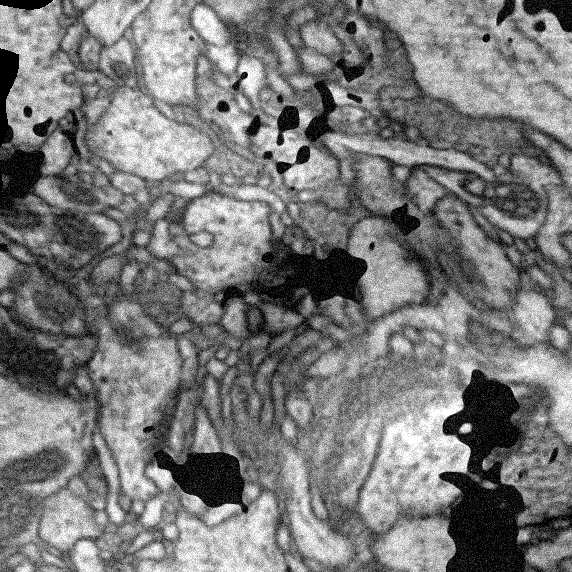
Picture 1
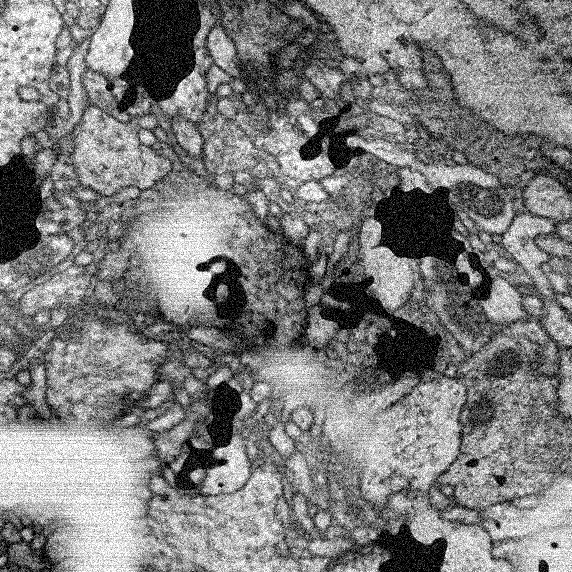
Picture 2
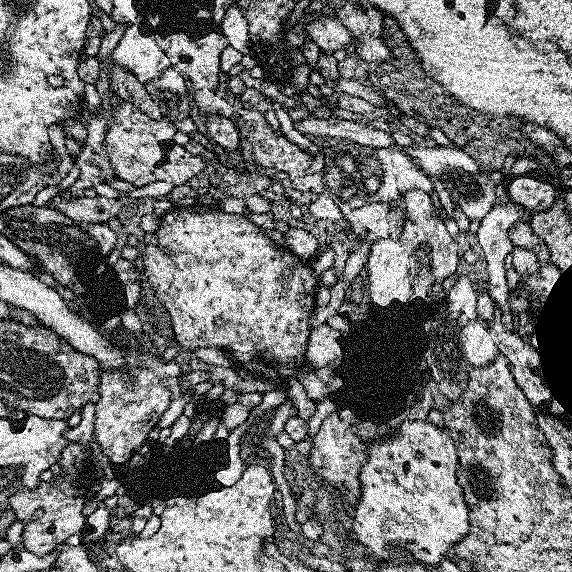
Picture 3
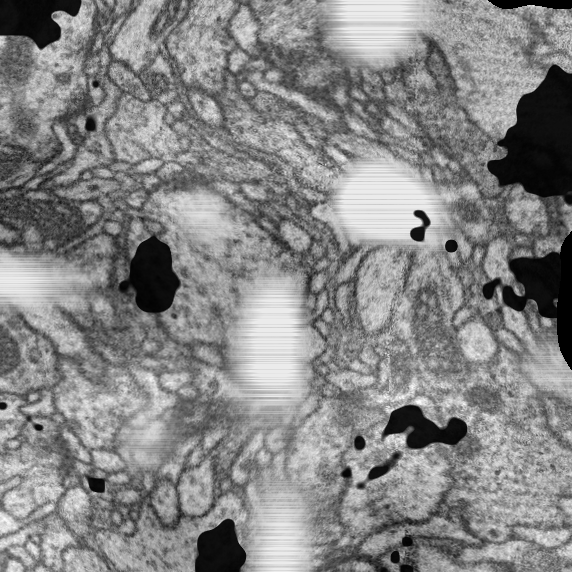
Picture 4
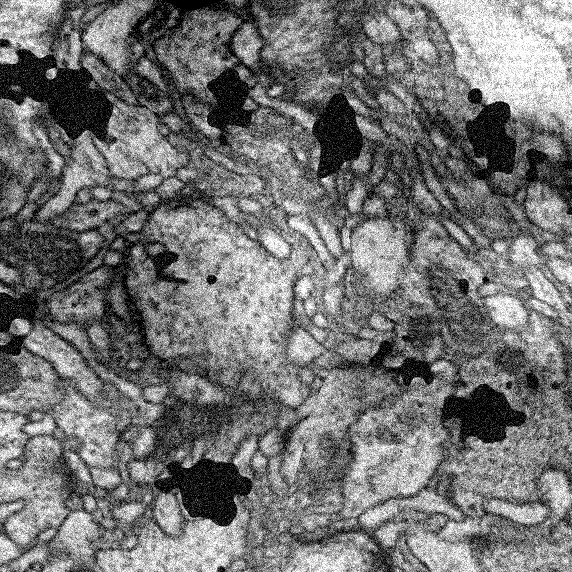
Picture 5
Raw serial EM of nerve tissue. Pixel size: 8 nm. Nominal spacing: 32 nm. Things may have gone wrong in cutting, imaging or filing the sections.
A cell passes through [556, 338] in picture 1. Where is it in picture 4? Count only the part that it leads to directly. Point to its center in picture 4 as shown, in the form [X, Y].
[507, 338]

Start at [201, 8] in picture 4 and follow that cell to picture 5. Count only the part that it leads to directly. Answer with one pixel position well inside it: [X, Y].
[195, 55]

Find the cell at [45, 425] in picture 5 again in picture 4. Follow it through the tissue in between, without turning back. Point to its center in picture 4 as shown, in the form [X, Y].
[44, 408]

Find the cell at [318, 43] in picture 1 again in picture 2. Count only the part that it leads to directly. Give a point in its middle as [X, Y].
[328, 80]

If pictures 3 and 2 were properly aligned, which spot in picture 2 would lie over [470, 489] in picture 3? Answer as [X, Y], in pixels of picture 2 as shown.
[467, 422]

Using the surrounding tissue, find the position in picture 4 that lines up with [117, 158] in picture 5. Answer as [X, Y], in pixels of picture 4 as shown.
[125, 145]

